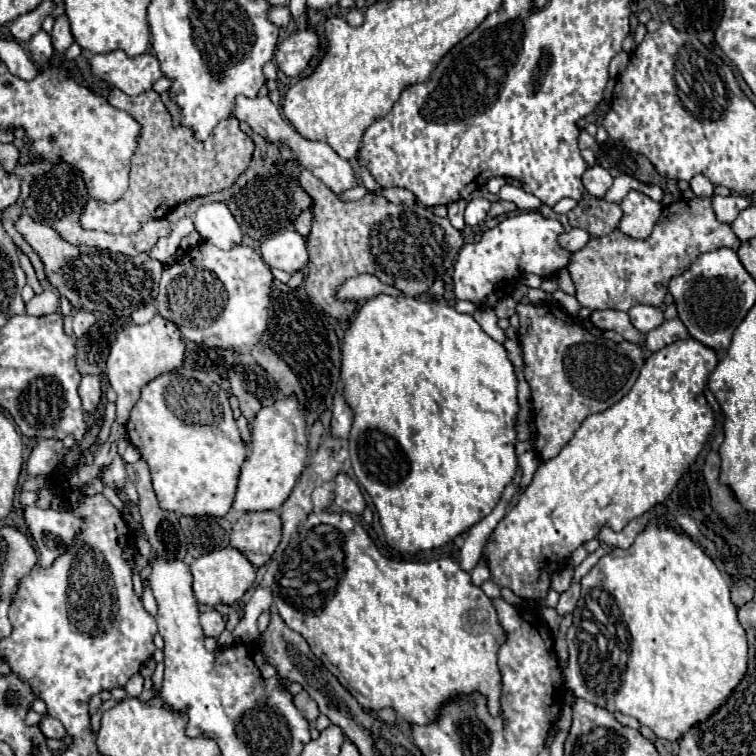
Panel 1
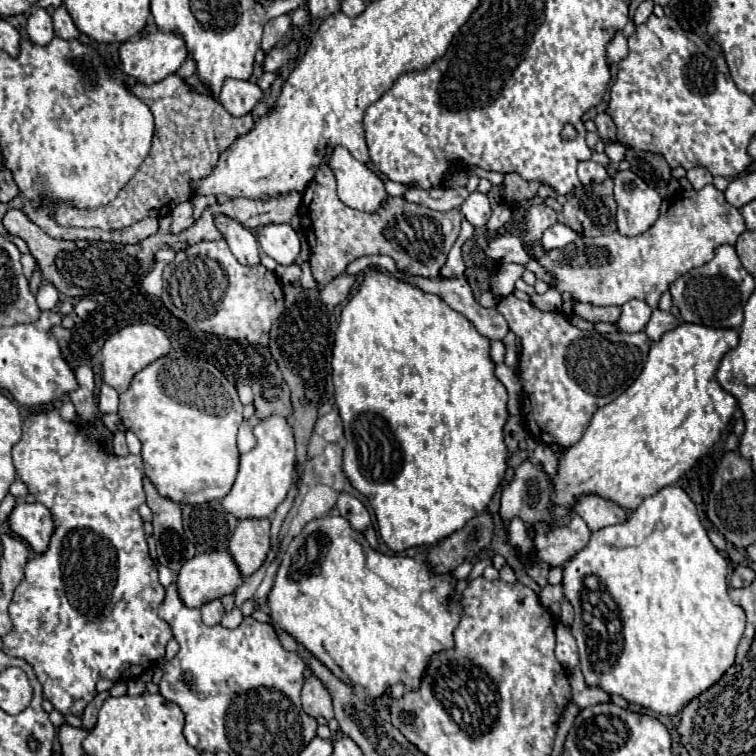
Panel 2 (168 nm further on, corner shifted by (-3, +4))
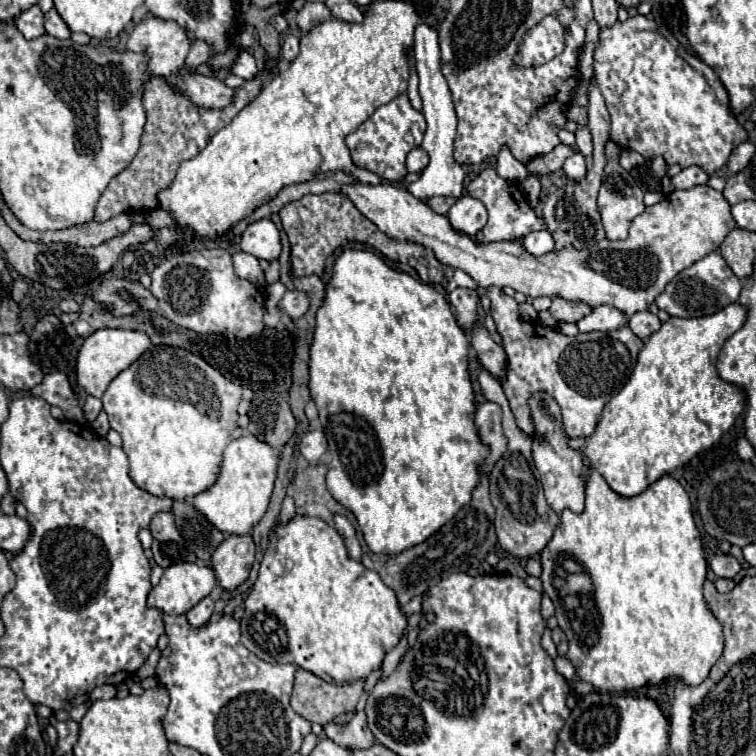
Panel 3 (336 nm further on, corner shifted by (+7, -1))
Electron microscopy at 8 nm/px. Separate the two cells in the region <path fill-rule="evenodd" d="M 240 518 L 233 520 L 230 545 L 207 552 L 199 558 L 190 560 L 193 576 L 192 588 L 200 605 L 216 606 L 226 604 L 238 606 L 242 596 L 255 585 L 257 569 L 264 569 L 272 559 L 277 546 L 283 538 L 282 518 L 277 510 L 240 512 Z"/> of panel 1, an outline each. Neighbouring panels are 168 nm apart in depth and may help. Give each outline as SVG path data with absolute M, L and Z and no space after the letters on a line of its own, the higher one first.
M277 510L240 512L240 518L233 520L230 545L240 550L257 569L264 569L272 559L277 546L283 538L282 518Z
M231 545L190 560L189 565L193 576L194 596L200 605L205 604L210 607L216 606L216 604L238 606L241 604L244 593L256 584L254 580L256 580L257 568L240 550Z

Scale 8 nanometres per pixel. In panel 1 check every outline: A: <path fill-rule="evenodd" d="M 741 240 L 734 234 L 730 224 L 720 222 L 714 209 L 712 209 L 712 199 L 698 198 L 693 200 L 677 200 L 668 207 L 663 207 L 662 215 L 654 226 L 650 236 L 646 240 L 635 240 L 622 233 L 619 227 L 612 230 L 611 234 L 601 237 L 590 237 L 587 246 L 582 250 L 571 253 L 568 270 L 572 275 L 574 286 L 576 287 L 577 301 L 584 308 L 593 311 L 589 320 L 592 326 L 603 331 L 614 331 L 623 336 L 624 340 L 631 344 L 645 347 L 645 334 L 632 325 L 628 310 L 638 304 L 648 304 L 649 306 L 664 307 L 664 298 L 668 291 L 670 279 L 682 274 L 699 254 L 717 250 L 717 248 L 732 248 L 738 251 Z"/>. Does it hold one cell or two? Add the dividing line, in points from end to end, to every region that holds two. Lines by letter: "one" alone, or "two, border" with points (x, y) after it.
A: two, border (593, 311), (611, 308), (627, 313)

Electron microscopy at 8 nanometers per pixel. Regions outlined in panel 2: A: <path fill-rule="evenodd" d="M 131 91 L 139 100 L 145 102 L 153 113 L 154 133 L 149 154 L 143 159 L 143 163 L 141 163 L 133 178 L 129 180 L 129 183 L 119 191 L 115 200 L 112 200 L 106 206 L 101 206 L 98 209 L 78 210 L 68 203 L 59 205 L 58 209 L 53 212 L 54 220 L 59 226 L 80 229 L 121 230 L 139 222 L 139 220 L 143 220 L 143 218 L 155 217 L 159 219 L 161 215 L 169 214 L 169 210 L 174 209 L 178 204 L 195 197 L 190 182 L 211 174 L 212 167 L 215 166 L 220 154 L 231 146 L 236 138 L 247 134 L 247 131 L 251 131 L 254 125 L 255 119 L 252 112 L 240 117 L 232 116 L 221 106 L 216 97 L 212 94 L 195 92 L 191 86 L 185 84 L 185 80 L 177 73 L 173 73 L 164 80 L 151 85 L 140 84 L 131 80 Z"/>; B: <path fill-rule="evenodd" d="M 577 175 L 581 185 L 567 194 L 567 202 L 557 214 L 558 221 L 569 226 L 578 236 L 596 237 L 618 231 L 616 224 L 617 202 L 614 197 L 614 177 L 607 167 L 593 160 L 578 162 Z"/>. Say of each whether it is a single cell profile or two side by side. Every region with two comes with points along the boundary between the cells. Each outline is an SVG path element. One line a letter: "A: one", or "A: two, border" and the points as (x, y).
A: one
B: two, border (608, 172), (599, 183), (591, 185), (581, 184)

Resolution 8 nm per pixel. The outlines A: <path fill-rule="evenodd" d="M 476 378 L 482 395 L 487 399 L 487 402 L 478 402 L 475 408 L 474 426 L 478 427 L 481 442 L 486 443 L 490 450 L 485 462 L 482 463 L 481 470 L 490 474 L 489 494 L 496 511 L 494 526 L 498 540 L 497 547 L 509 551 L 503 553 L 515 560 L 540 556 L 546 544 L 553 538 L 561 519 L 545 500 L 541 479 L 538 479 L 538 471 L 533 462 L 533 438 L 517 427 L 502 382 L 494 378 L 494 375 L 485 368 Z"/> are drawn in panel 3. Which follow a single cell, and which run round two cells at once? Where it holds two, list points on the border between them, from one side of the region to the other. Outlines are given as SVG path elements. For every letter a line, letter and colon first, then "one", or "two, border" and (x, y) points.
A: two, border (487, 401), (494, 402), (500, 409), (501, 427), (506, 439), (506, 449), (490, 472)

